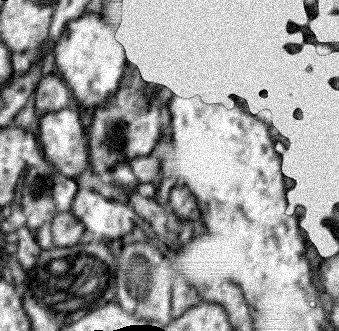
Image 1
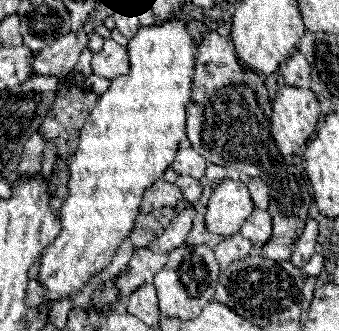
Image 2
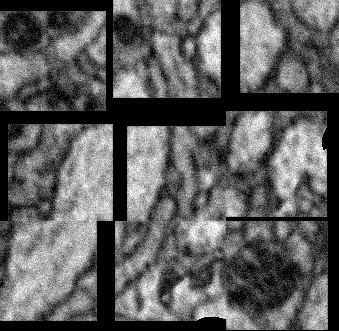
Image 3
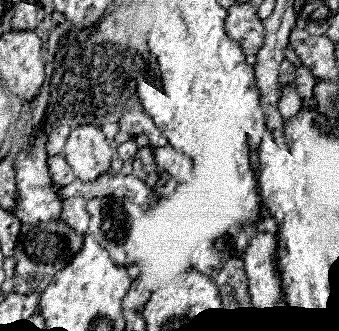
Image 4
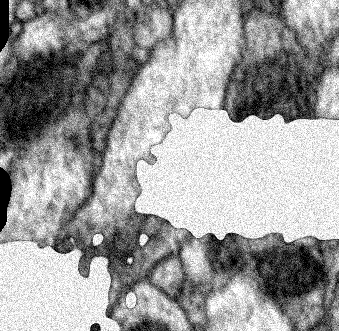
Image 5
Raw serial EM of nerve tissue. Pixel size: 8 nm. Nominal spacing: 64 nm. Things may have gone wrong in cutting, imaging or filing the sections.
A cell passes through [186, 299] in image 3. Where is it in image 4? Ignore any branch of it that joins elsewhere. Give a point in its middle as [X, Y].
[128, 233]

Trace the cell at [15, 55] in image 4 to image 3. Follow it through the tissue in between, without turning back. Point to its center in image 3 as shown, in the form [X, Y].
[253, 133]

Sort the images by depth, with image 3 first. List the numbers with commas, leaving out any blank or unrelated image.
3, 1, 2, 5, 4

